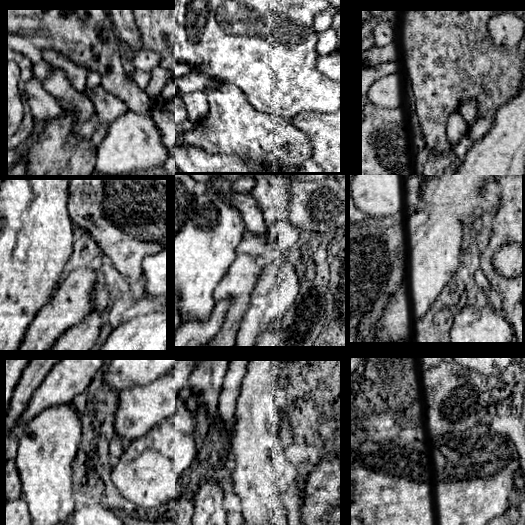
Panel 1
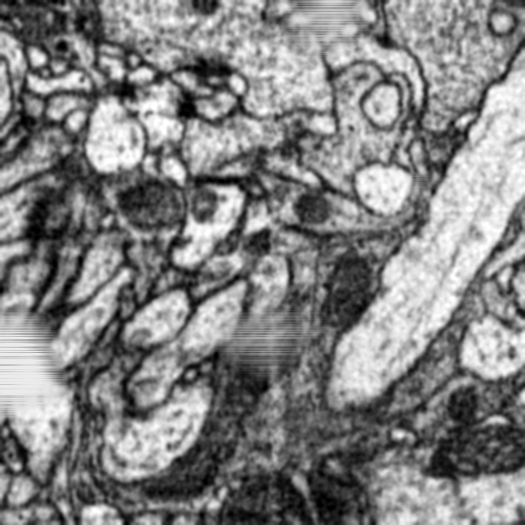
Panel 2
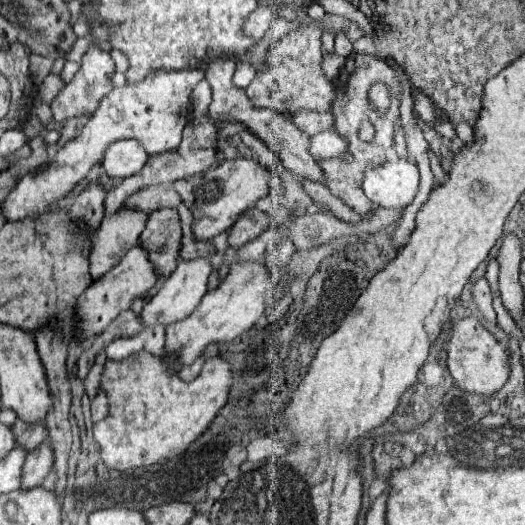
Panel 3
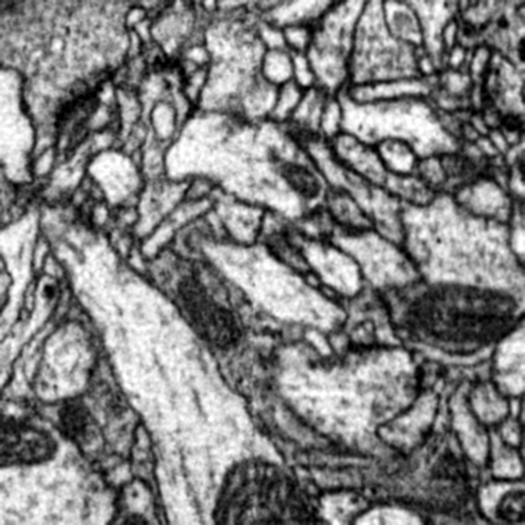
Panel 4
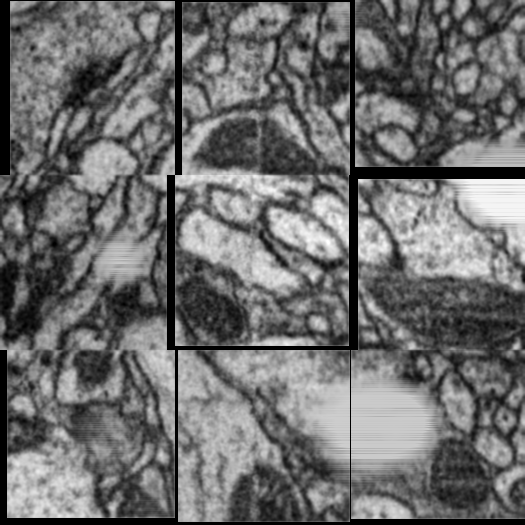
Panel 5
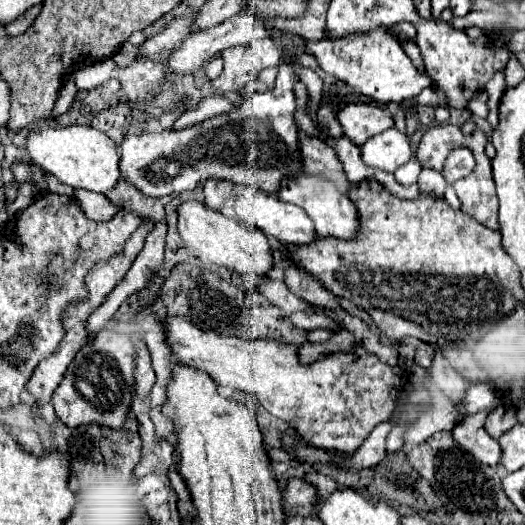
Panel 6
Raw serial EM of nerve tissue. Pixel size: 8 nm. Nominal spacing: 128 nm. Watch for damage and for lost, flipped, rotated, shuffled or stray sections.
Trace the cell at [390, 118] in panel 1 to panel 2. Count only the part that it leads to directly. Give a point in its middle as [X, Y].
[333, 159]

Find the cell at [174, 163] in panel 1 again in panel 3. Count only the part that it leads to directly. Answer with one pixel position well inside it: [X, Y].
[186, 192]

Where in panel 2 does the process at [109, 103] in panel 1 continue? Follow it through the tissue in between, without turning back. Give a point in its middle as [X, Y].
[76, 120]

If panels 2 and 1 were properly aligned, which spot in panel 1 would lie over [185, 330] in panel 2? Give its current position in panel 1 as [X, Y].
[188, 326]

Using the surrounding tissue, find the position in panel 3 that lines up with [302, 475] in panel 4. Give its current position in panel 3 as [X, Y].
[222, 475]

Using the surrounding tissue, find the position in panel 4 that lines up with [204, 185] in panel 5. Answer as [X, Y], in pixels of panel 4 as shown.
[205, 189]

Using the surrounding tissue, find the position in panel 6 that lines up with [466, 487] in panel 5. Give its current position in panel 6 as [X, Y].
[465, 493]

